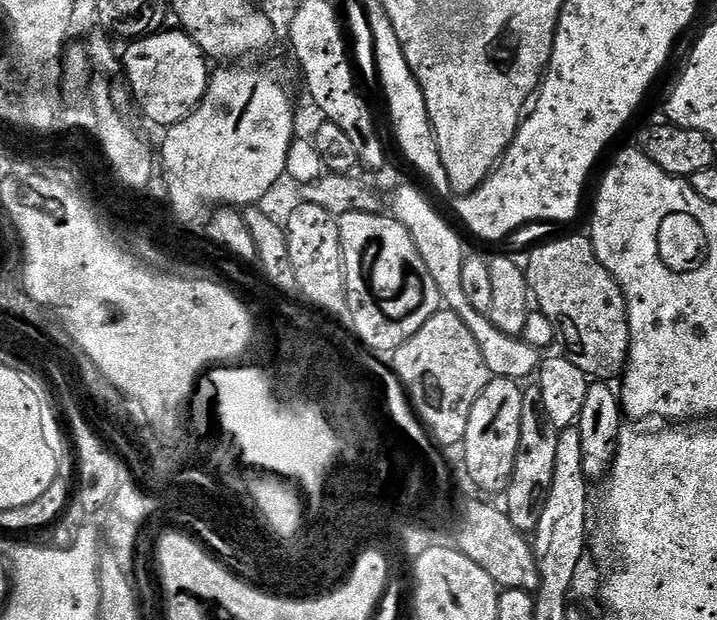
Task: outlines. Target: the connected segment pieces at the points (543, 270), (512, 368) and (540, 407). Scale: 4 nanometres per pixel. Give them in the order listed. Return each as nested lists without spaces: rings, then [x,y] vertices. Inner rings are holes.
[[[564,236],[561,240],[552,240],[549,244],[540,244],[528,256],[526,263],[528,273],[528,290],[535,307],[550,322],[554,322],[559,343],[564,343],[563,355],[567,356],[578,370],[582,370],[593,381],[612,382],[623,377],[628,367],[628,351],[630,350],[630,326],[628,325],[628,307],[624,301],[618,282],[598,262],[598,254],[594,250],[591,239],[584,236]]]
[[[404,184],[392,196],[391,215],[414,238],[418,246],[418,254],[422,254],[422,262],[426,262],[426,270],[430,270],[430,278],[434,278],[434,286],[438,286],[443,307],[449,312],[458,314],[470,334],[474,334],[474,342],[478,342],[478,350],[482,350],[482,358],[486,358],[488,375],[492,378],[506,378],[517,382],[524,382],[527,376],[535,377],[542,363],[541,349],[530,346],[519,336],[507,336],[490,322],[486,315],[478,314],[474,306],[466,299],[462,290],[462,266],[466,259],[464,244],[460,236],[448,225],[448,220],[415,188],[412,184]]]
[[[529,385],[524,391],[522,427],[519,432],[519,452],[515,458],[514,474],[504,494],[504,508],[517,530],[532,534],[536,531],[542,510],[546,506],[546,499],[549,497],[550,486],[553,485],[555,455],[560,433],[546,414],[539,385]]]

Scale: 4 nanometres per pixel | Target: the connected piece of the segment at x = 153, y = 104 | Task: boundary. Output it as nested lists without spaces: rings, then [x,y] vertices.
[[[157,30],[149,35],[131,41],[128,49],[122,52],[122,72],[128,75],[128,84],[132,87],[132,96],[140,107],[140,112],[152,124],[157,124],[160,130],[172,128],[178,122],[185,120],[202,102],[208,89],[210,79],[210,60],[204,55],[191,38],[183,30],[168,32]]]

